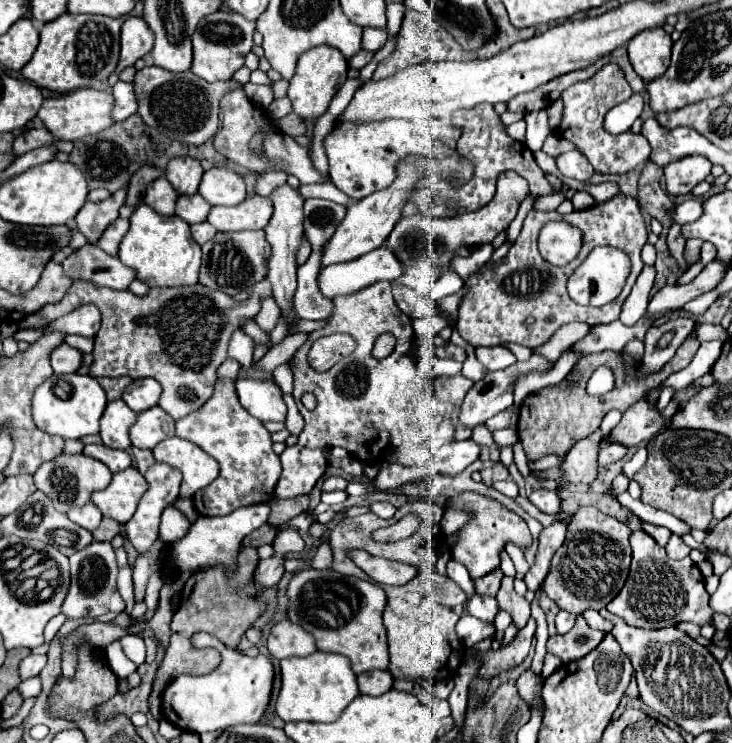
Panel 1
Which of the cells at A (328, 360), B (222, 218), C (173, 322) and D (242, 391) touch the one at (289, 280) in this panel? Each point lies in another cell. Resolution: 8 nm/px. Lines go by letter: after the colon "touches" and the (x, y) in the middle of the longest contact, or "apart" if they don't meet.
A: apart
B: touches (271, 213)
C: touches (270, 285)
D: apart

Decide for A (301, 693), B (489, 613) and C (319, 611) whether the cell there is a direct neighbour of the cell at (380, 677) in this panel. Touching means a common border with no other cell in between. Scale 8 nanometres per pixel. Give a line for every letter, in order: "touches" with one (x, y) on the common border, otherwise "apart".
A: touches (357, 684)
B: apart
C: touches (370, 670)

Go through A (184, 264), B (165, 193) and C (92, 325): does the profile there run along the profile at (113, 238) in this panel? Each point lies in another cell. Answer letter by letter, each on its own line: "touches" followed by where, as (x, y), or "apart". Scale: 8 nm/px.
A: touches (123, 237)
B: apart
C: apart

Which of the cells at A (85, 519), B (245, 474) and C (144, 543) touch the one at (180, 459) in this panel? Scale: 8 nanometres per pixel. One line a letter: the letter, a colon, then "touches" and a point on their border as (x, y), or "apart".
A: apart
B: touches (206, 453)
C: touches (174, 467)

